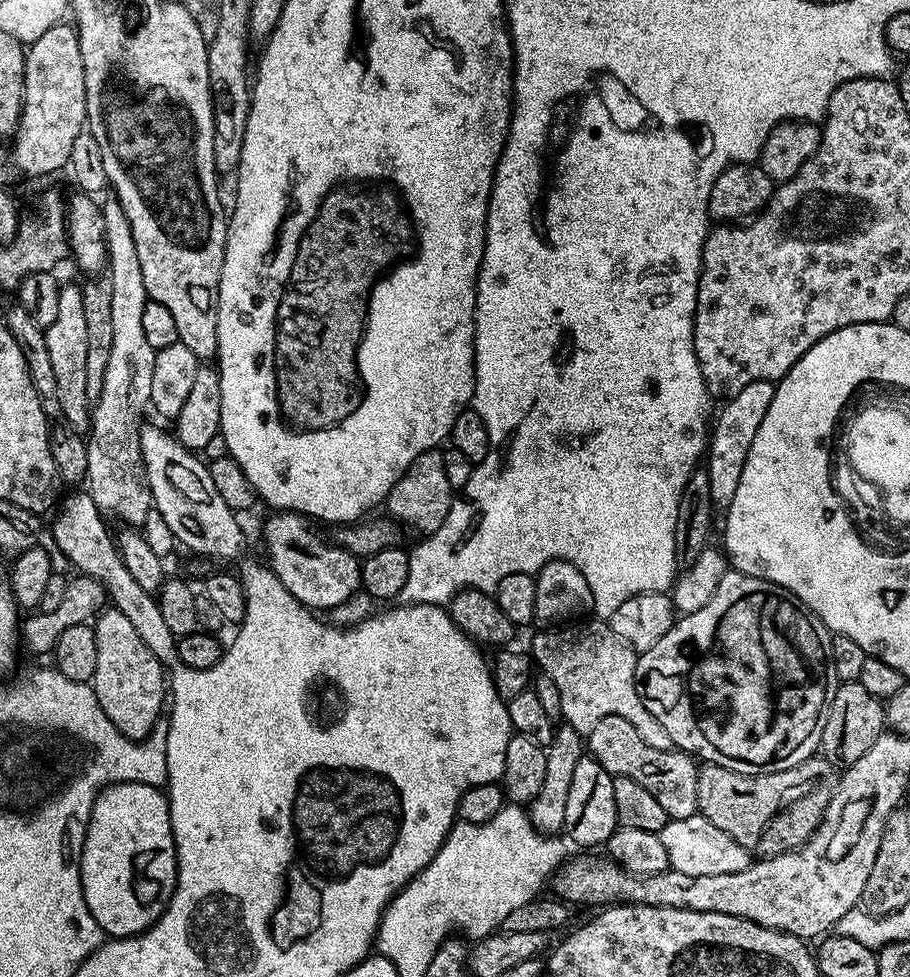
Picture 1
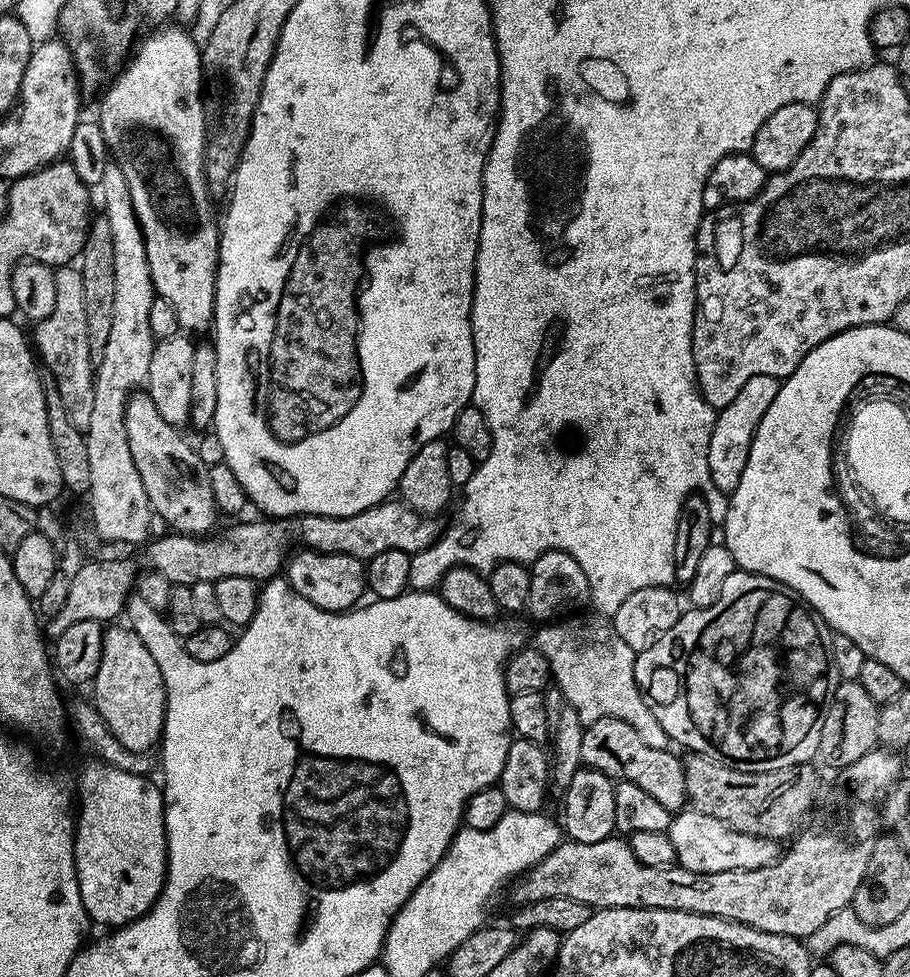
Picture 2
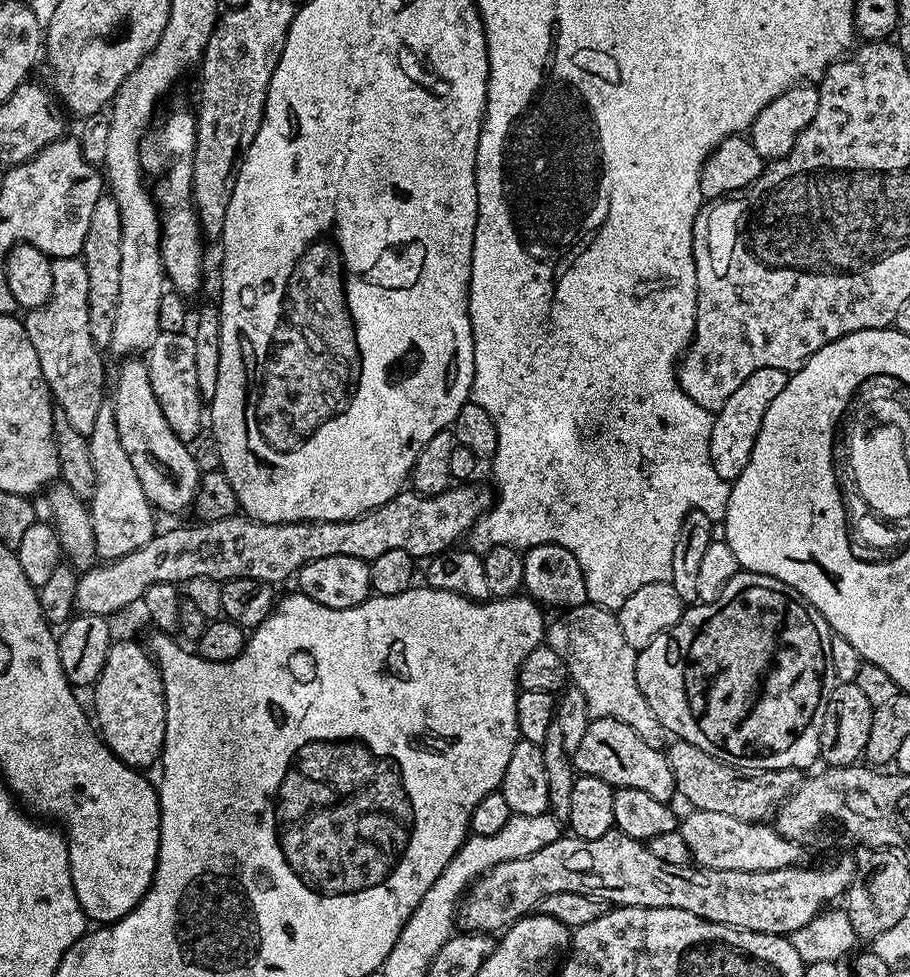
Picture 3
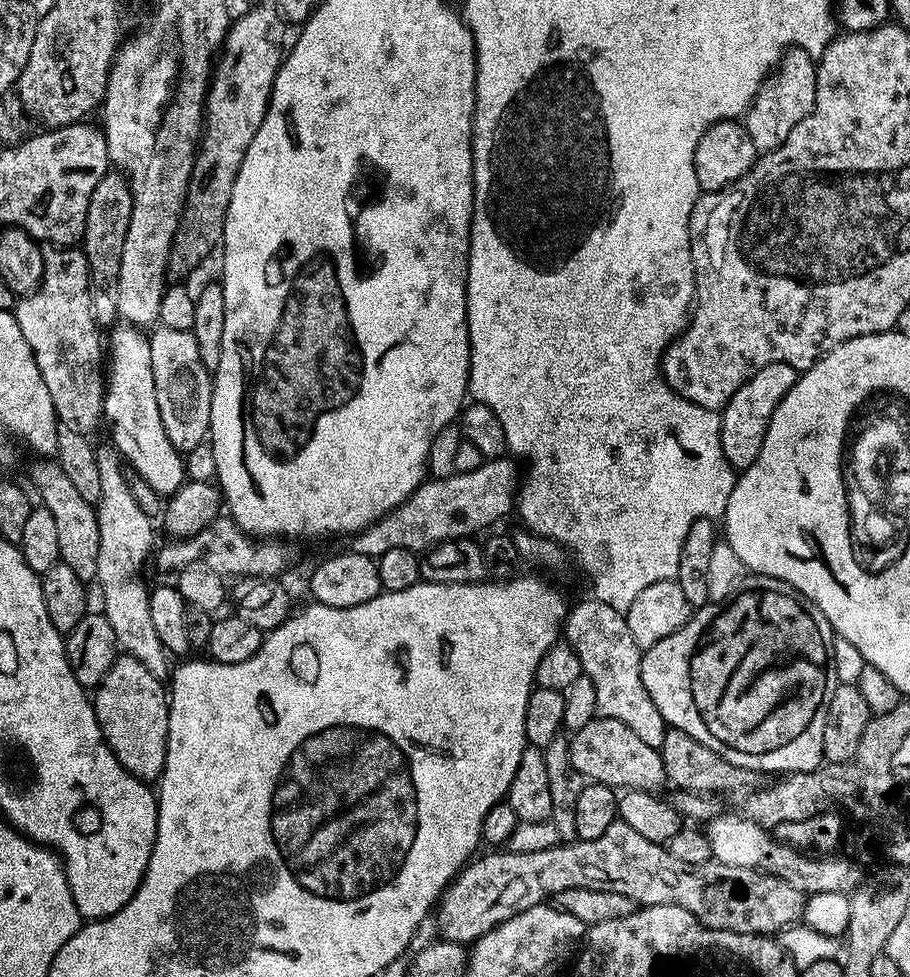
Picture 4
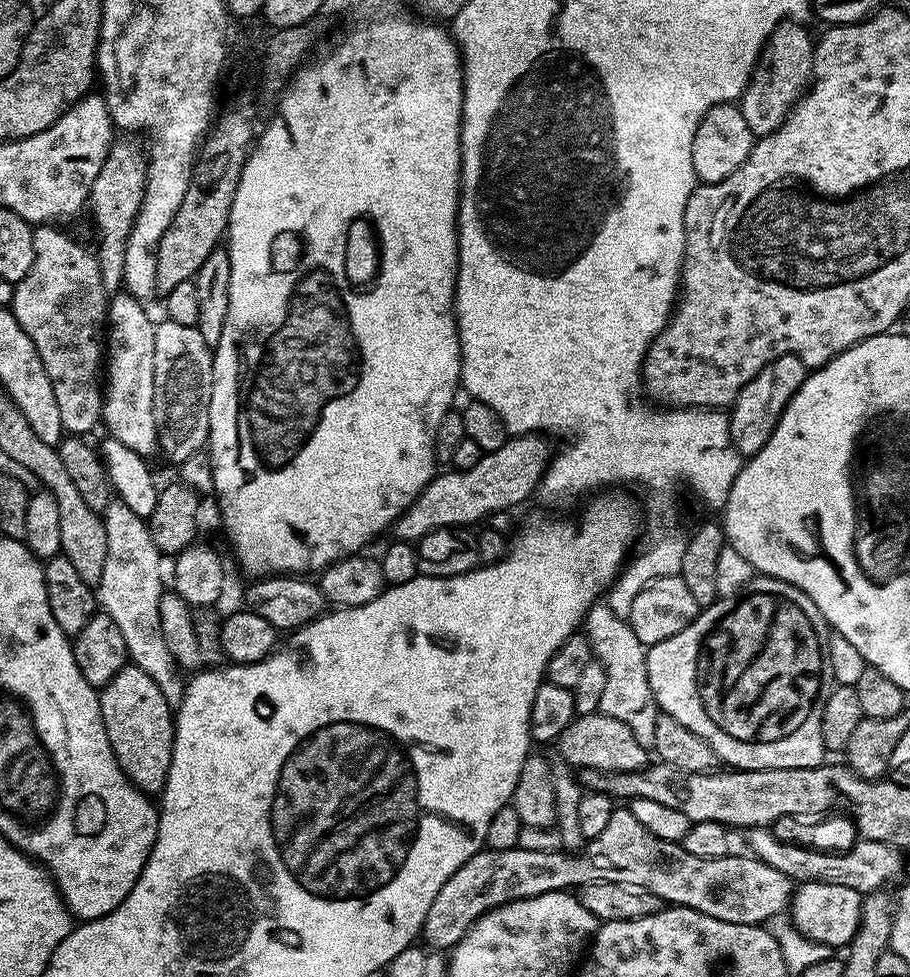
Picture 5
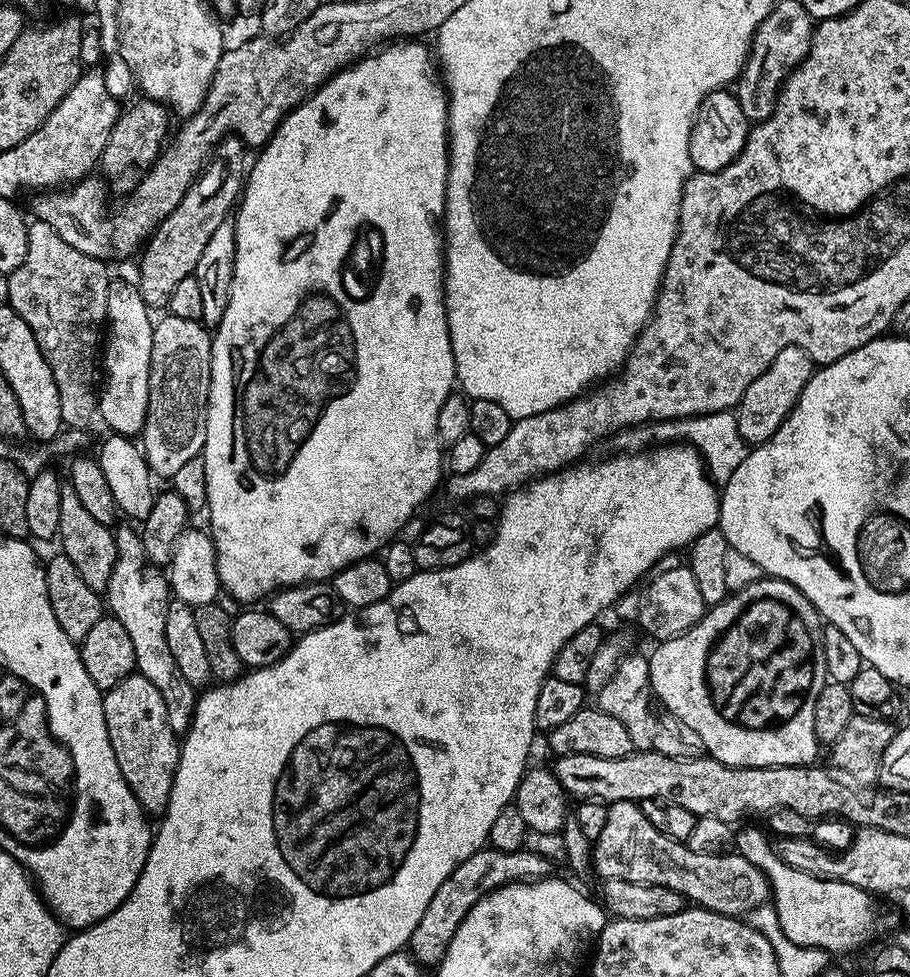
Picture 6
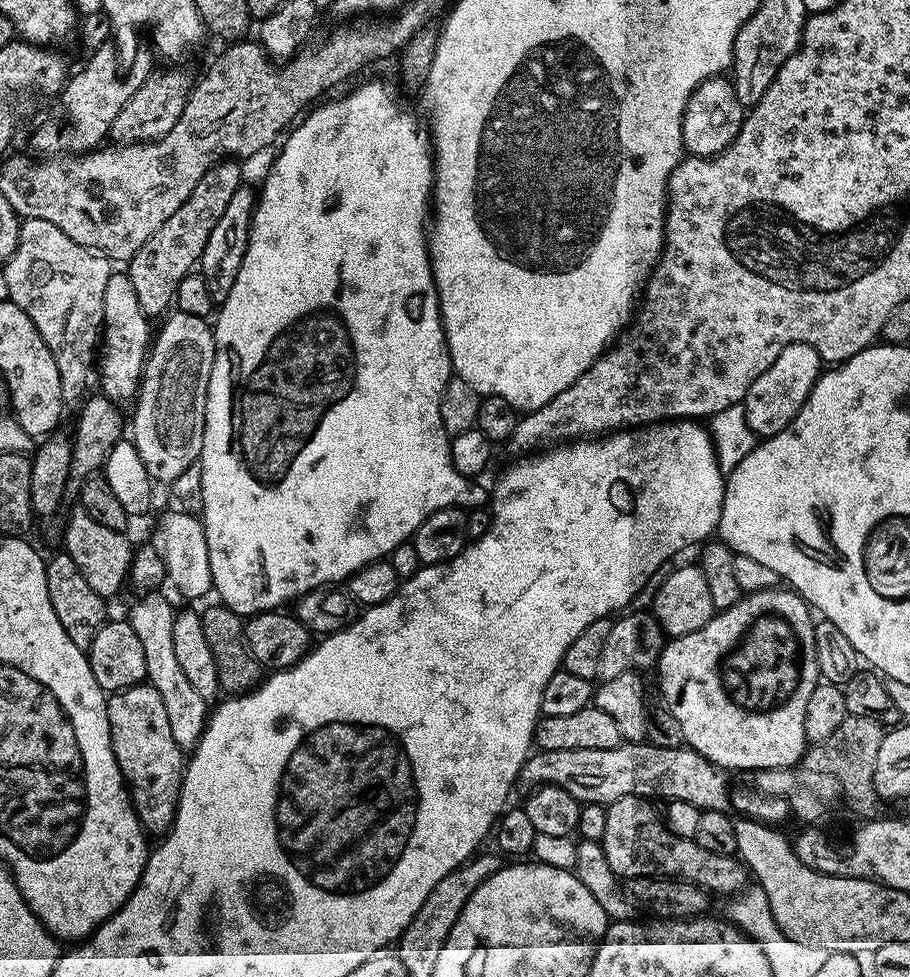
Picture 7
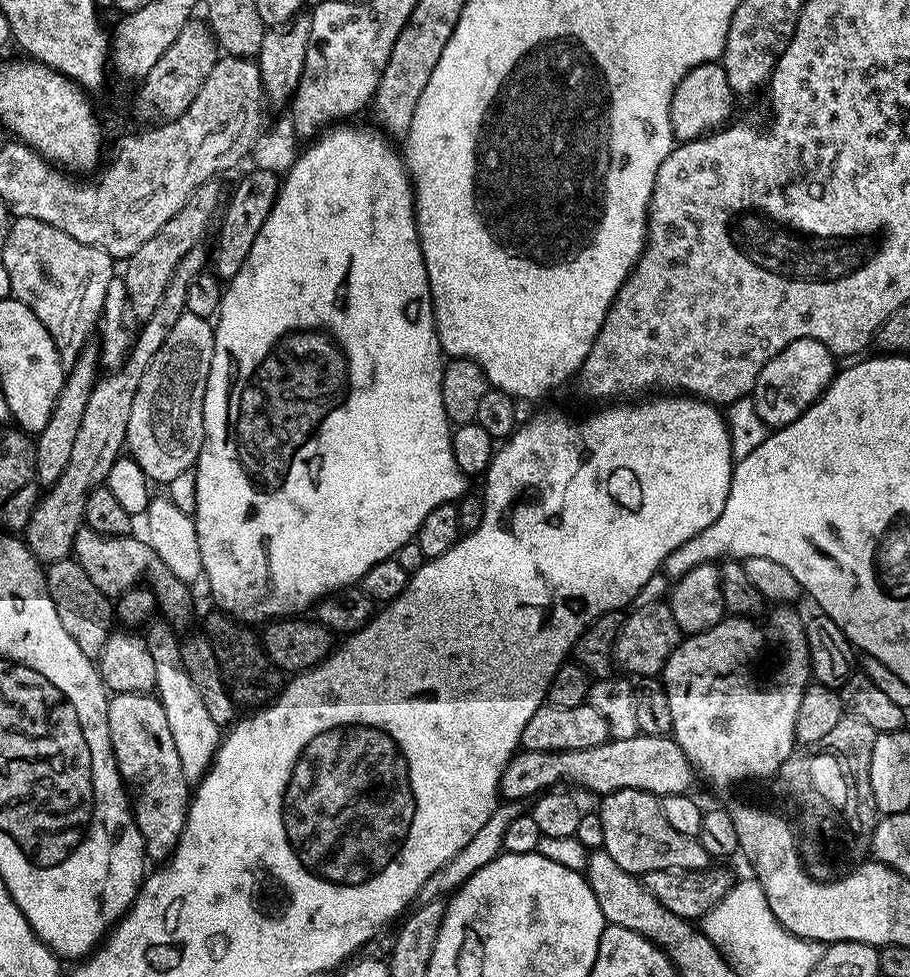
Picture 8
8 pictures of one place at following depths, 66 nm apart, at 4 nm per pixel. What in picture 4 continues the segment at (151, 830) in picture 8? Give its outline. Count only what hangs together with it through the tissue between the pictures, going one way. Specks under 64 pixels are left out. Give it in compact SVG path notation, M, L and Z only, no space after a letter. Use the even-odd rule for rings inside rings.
M120 654L94 689L96 717L105 742L120 765L145 782L159 781L166 762L169 693L160 684L161 677L150 674L138 658Z

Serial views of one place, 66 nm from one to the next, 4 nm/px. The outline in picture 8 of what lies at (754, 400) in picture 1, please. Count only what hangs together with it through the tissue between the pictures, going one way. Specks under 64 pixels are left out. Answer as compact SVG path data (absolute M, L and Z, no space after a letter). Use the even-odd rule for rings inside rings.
M798 338L790 342L790 346L770 358L770 362L766 362L766 366L762 366L758 374L754 389L758 418L767 424L769 429L785 428L828 389L828 384L837 371L838 364L832 351L822 342L814 338Z

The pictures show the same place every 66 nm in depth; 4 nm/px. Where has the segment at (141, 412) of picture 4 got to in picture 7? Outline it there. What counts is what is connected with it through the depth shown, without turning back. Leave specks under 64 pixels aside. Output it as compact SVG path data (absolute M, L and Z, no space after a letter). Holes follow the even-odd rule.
M113 271L106 282L104 295L104 326L102 329L102 351L98 356L99 391L118 406L135 401L140 391L140 377L144 374L144 361L150 351L149 317L138 306L138 294L134 294L134 282L130 282L127 271Z

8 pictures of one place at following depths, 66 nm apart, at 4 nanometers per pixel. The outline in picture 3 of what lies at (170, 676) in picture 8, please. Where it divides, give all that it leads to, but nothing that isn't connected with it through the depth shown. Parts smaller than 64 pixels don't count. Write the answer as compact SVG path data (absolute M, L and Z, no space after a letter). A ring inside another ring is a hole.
M111 403L102 404L98 418L94 421L94 430L87 437L94 470L90 511L96 535L96 555L100 558L119 558L150 542L154 535L154 509L142 490L142 482L138 482L138 474L134 474L134 466L122 447L122 438L118 438L118 426L114 422Z

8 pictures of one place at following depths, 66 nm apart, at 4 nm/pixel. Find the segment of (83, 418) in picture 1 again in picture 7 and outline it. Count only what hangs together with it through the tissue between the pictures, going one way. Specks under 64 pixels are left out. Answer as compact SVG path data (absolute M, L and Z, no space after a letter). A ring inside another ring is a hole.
M30 218L21 223L18 246L8 263L3 265L2 275L6 278L8 299L32 319L38 334L42 334L42 342L46 342L46 346L50 346L50 354L54 354L54 366L58 366L58 382L62 382L60 397L65 405L79 405L89 395L88 379L91 376L93 379L98 345L102 340L106 282L113 271L113 261L108 257L74 242L74 238L62 234L62 230L58 230L58 226L53 226L51 222L42 222L42 218Z

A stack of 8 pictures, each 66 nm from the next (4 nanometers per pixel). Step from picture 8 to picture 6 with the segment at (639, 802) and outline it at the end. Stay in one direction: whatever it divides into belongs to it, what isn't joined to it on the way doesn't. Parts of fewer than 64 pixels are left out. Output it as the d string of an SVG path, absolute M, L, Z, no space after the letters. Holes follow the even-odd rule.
M635 800L608 805L606 826L594 841L592 868L600 875L601 881L622 878L626 882L666 886L682 894L685 901L723 916L747 917L748 913L770 900L768 880L754 862L746 862L744 856L732 850L722 856L690 850L685 841L662 834Z

